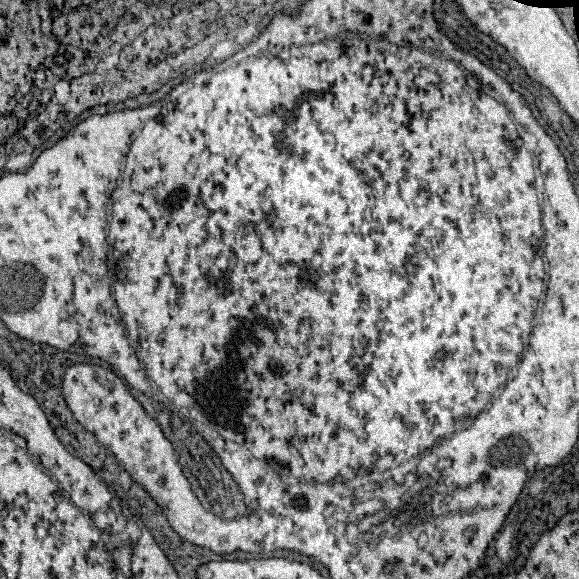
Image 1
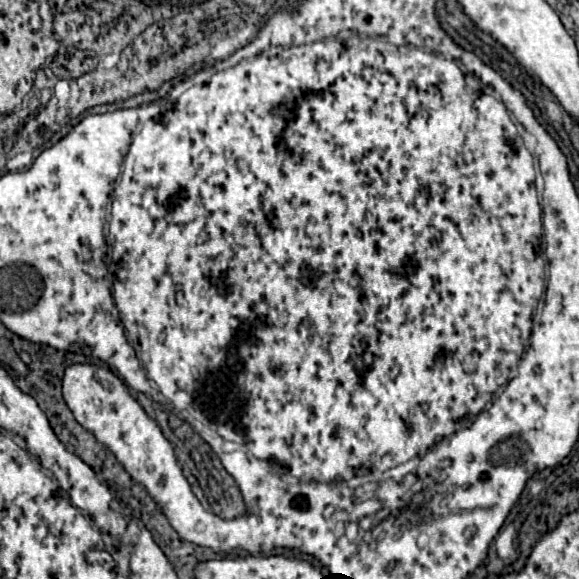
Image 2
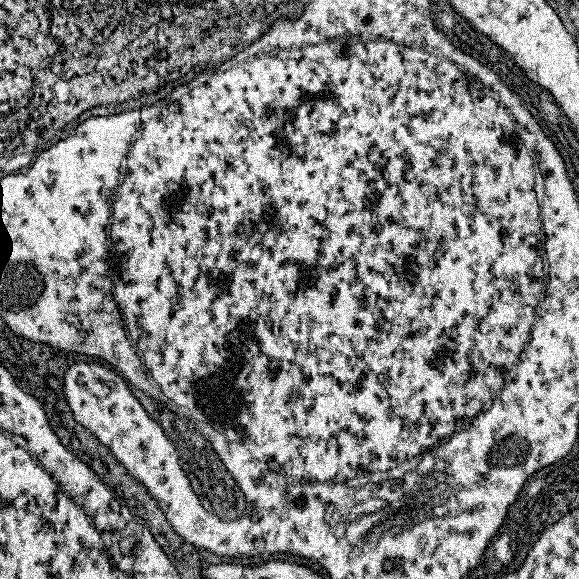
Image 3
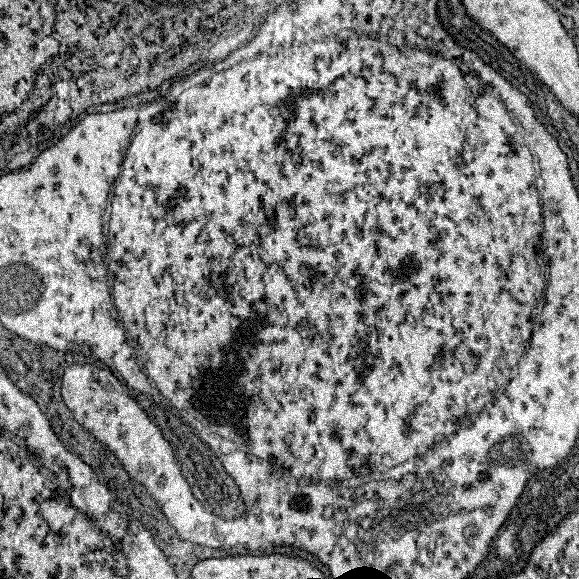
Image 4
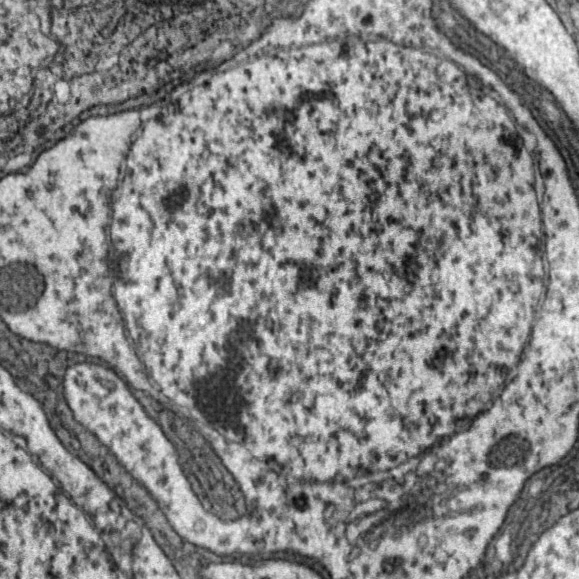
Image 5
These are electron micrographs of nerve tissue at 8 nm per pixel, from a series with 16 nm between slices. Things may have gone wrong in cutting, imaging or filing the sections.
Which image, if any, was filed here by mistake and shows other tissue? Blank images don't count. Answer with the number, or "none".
none

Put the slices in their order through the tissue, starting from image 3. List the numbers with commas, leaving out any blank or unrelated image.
3, 5, 1, 2, 4

